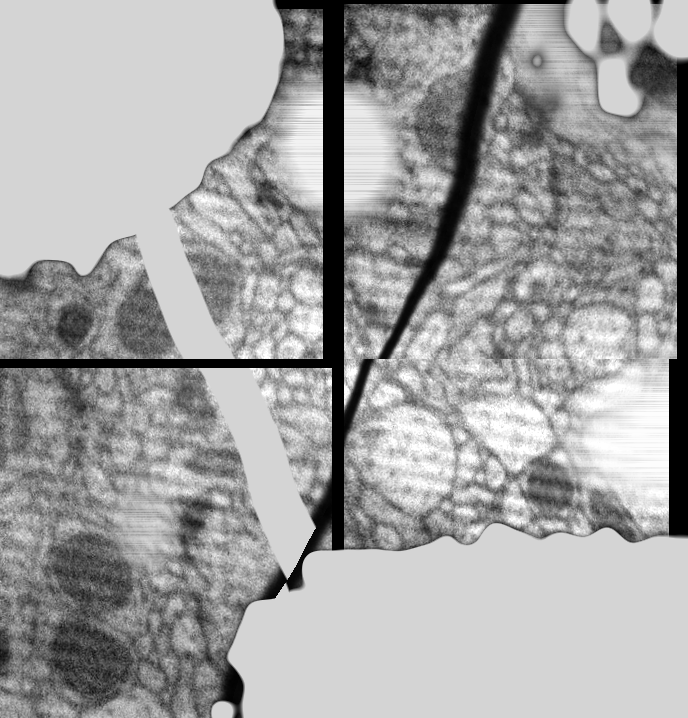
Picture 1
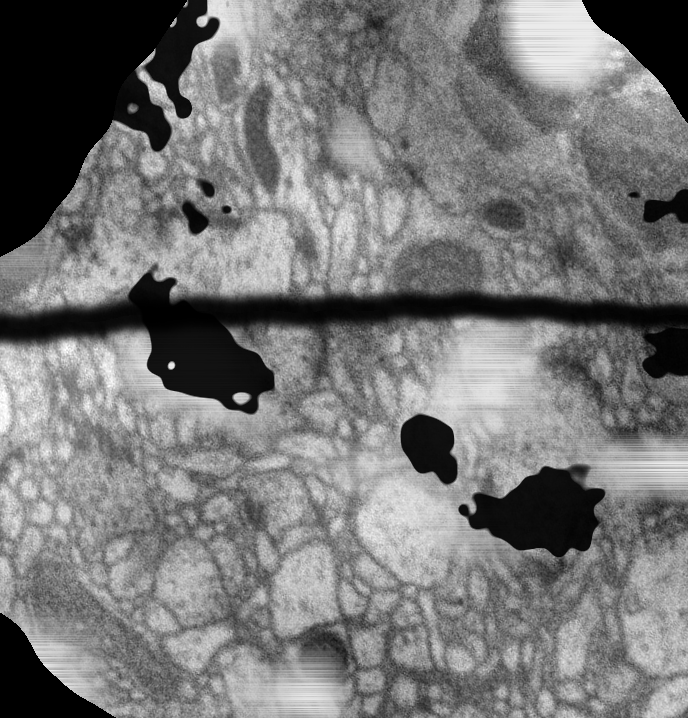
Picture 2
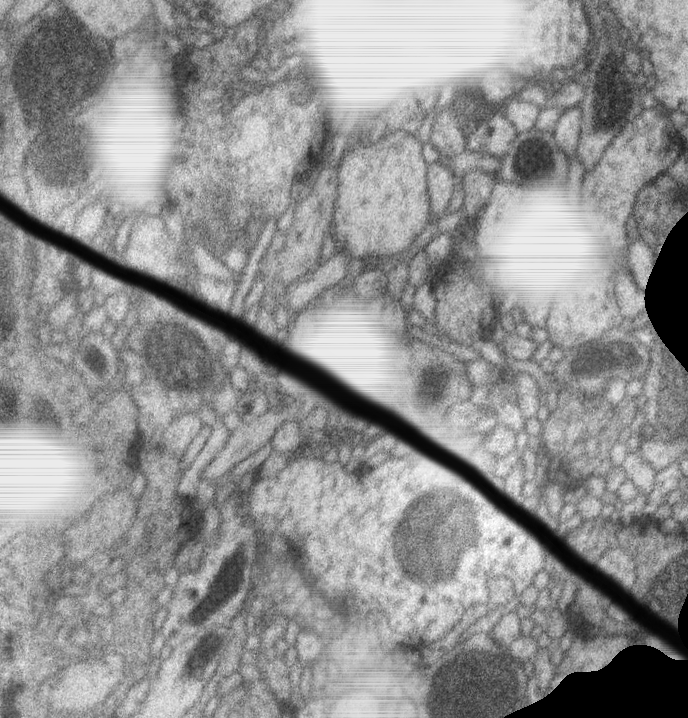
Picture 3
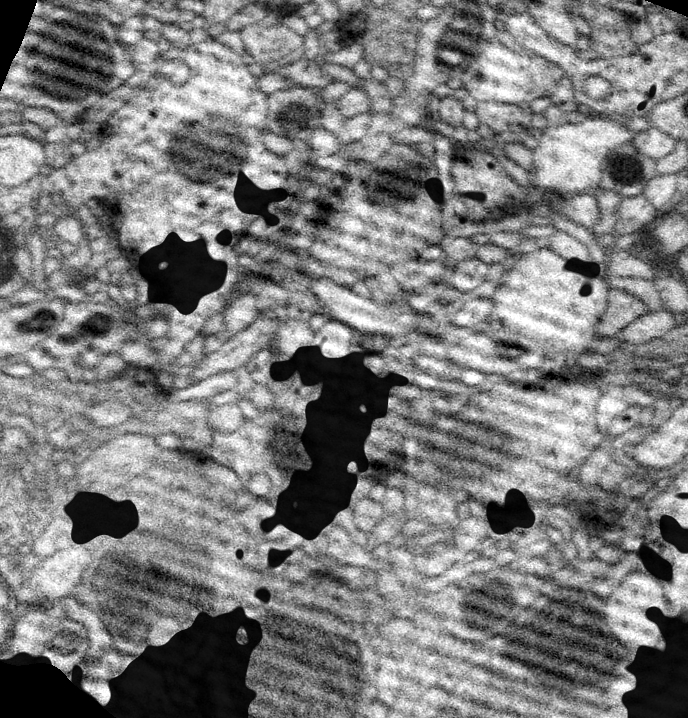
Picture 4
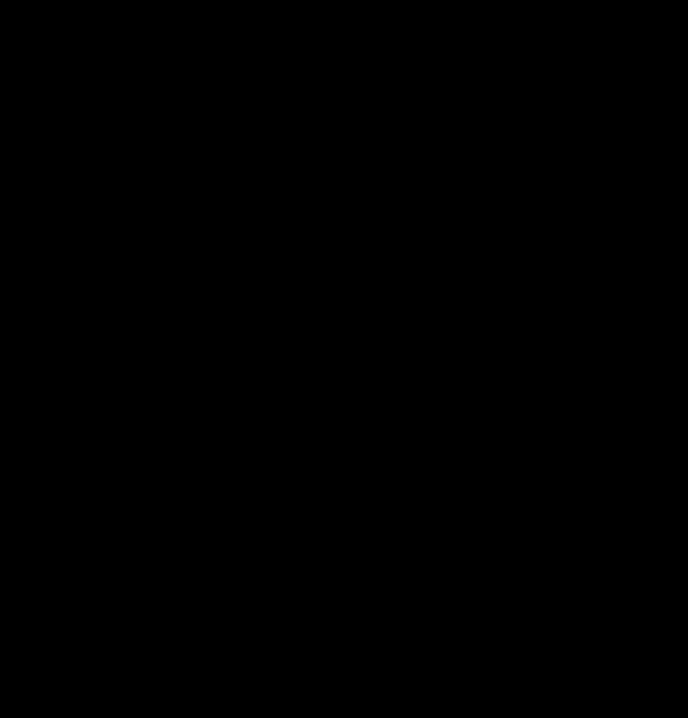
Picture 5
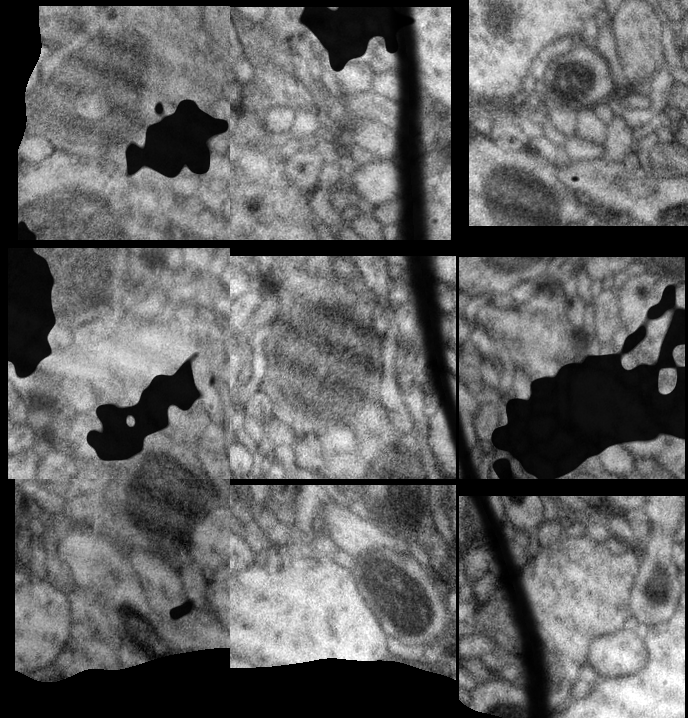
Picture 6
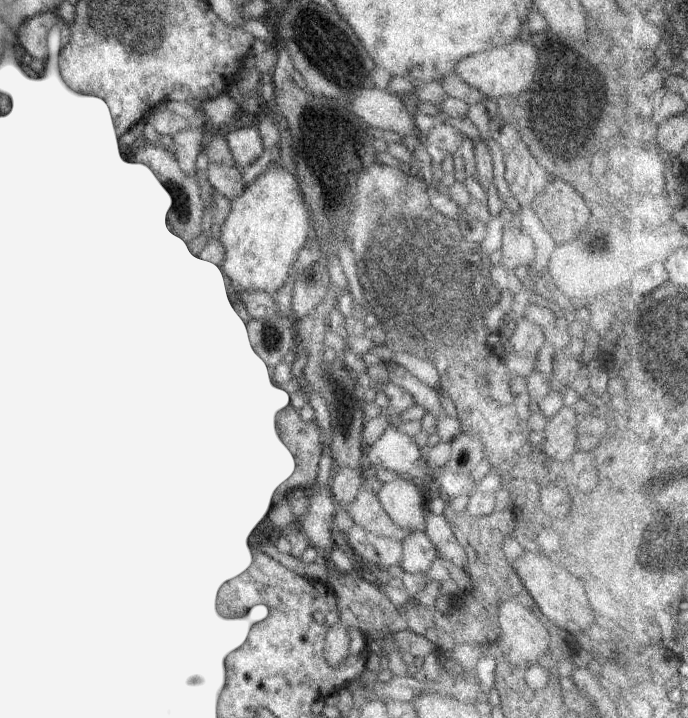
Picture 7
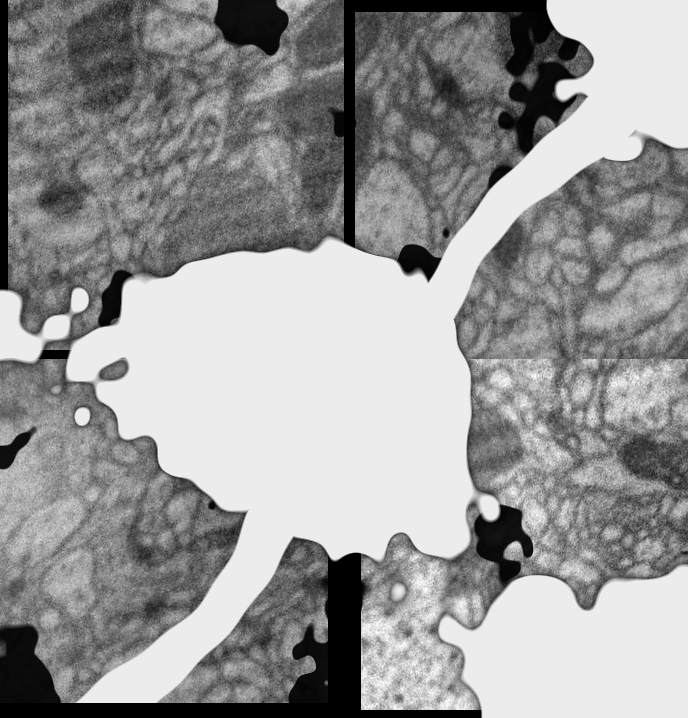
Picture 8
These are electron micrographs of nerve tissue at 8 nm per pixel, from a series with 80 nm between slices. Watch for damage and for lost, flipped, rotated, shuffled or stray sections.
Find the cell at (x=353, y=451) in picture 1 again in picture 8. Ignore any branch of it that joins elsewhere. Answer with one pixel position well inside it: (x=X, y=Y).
(x=390, y=221)

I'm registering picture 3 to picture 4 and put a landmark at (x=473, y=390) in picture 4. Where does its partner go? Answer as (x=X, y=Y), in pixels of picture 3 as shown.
(x=267, y=238)

